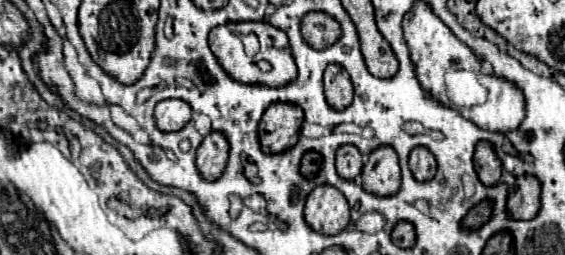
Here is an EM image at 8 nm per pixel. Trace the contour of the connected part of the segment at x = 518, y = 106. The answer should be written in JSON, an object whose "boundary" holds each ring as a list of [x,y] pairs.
{"boundary":[[[496,77],[496,83],[486,85],[490,89],[490,103],[480,105],[480,119],[470,119],[482,129],[508,133],[514,131],[524,115],[526,115],[526,101],[524,93],[516,83],[508,83],[506,79]]]}

